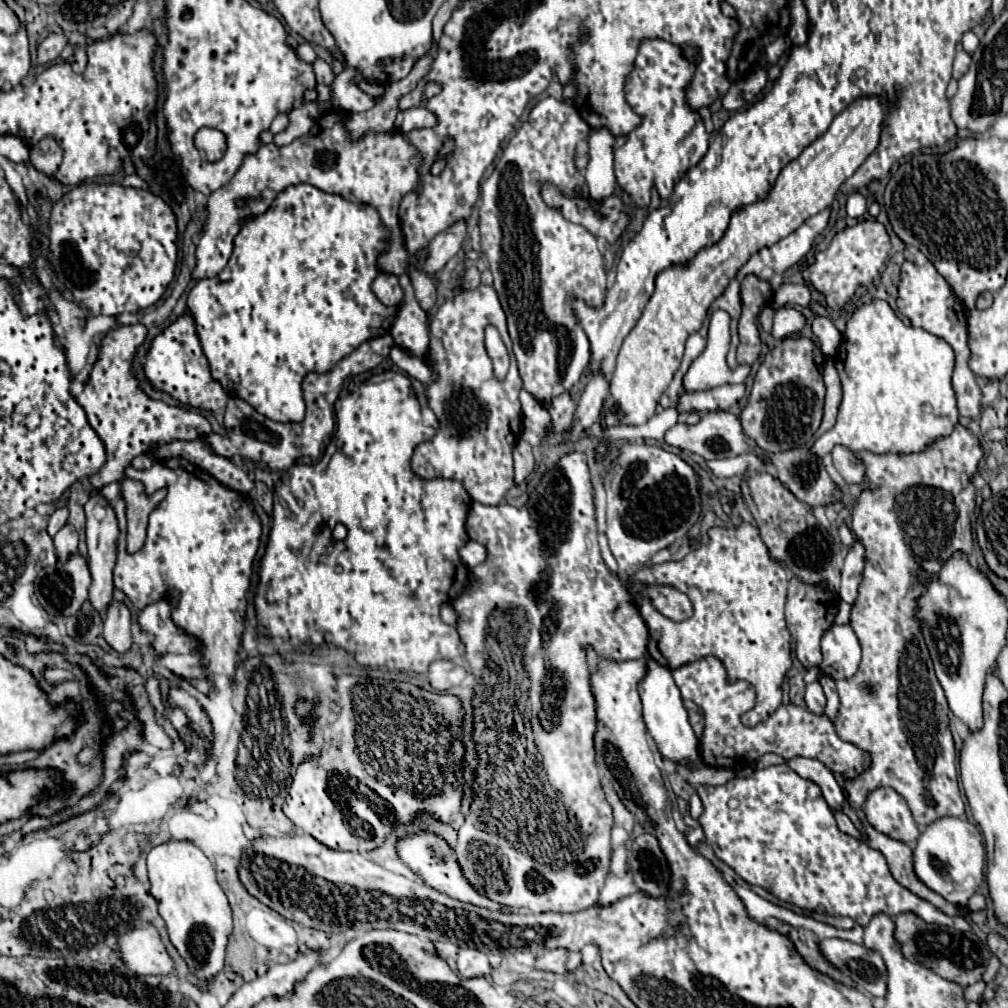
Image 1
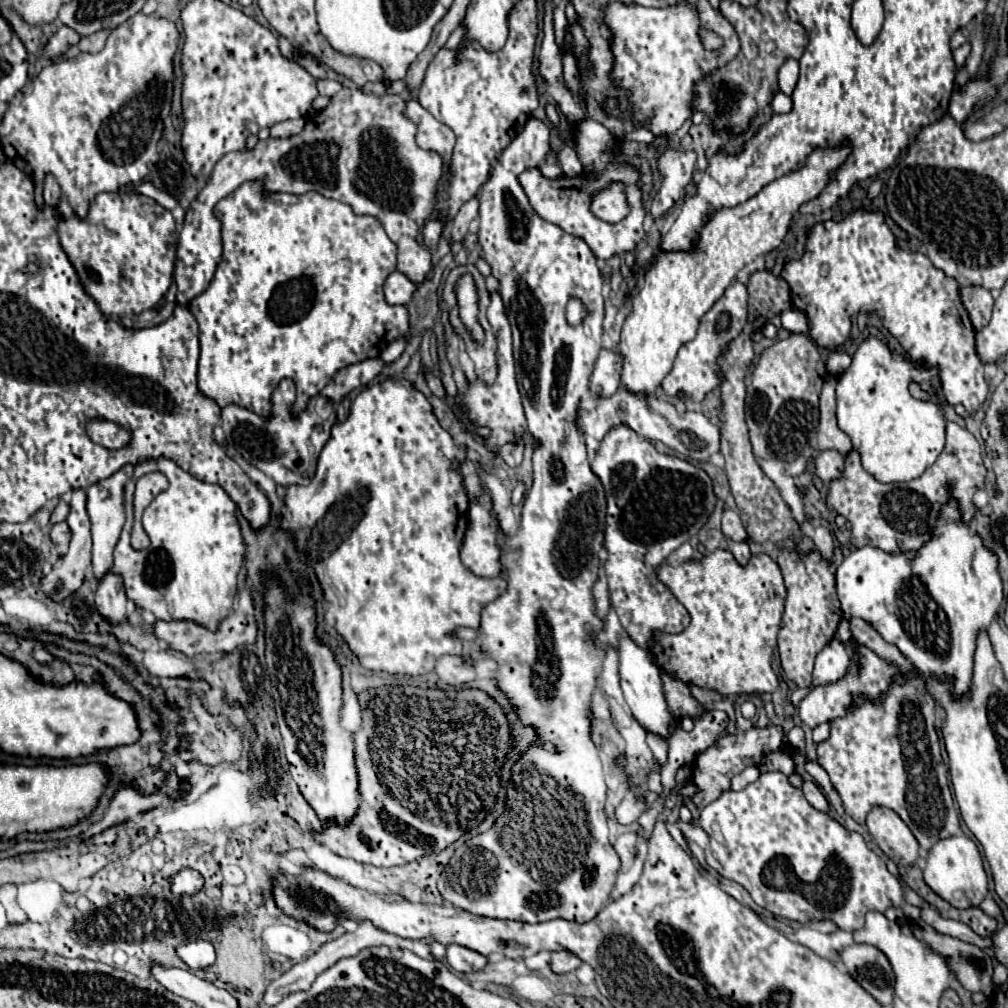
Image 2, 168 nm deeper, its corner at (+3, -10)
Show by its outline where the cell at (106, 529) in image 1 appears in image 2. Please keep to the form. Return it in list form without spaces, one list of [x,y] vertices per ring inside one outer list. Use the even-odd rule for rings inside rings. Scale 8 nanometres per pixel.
[[[125,464],[113,476],[99,480],[91,488],[87,488],[87,512],[89,512],[89,518],[93,522],[91,534],[93,534],[93,572],[95,572],[95,578],[101,578],[103,574],[107,574],[111,570],[113,548],[119,540],[119,532],[123,528],[123,522],[125,522],[123,490],[125,490],[125,484],[131,480],[131,476],[133,476],[133,466]]]

